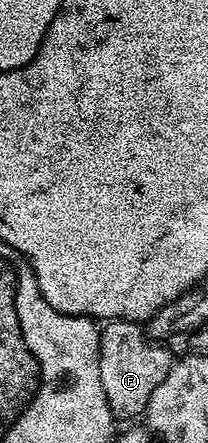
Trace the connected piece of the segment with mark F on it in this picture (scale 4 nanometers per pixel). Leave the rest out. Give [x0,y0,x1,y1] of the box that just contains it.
[100,320,173,419]

